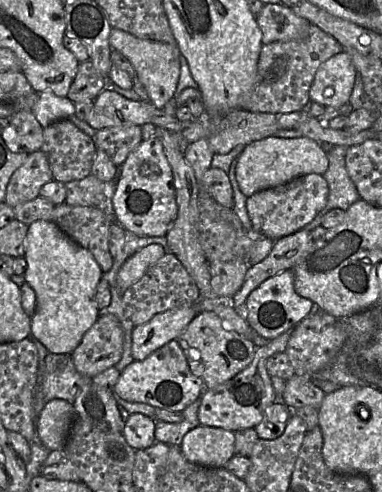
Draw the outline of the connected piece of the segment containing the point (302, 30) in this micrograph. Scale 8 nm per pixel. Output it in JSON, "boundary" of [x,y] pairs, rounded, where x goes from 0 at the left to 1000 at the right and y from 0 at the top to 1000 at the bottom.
{"boundary":[[[691,8],[670,45],[686,63],[686,85],[785,81],[806,73],[814,47],[743,8]]]}

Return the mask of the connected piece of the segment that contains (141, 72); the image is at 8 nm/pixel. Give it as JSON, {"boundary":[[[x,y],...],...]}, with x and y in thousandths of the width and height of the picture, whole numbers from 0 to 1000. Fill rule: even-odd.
{"boundary":[[[291,57],[288,91],[338,120],[356,142],[359,154],[377,173],[395,207],[427,222],[432,211],[455,195],[471,152],[471,104],[461,93],[427,85],[356,75],[335,65]]]}

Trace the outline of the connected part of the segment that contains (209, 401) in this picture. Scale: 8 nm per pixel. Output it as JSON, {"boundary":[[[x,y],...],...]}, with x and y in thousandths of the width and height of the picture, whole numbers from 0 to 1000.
{"boundary":[[[764,671],[702,691],[696,699],[670,705],[662,734],[607,770],[539,791],[526,805],[518,852],[526,864],[576,868],[602,876],[668,870],[686,854],[691,833],[725,815],[709,766],[699,754],[696,732],[709,722],[743,715],[759,691]]]}

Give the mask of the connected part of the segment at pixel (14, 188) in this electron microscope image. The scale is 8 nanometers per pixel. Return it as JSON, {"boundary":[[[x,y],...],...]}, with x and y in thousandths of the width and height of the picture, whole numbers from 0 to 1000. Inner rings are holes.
{"boundary":[[[110,305],[73,313],[68,327],[26,360],[13,411],[42,419],[102,398],[115,374],[139,366],[123,317]]]}

